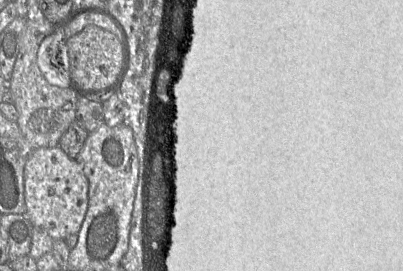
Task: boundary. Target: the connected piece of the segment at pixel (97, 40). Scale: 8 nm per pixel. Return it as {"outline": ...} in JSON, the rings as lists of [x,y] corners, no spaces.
{"outline":[[[88,24],[67,39],[67,47],[72,75],[80,86],[97,91],[114,81],[122,60],[121,43],[116,35],[94,24]]]}

